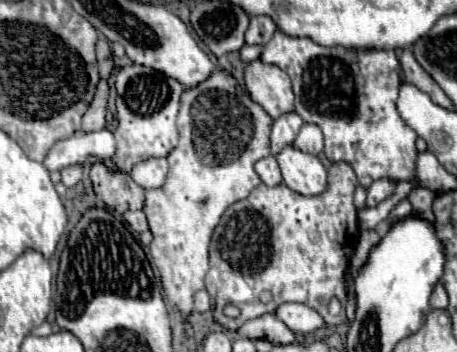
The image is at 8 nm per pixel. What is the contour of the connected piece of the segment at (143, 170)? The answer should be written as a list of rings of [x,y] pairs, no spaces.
[[[149,157],[145,161],[139,161],[131,167],[129,175],[143,189],[155,189],[155,187],[163,185],[163,181],[165,181],[167,159],[165,157]]]

